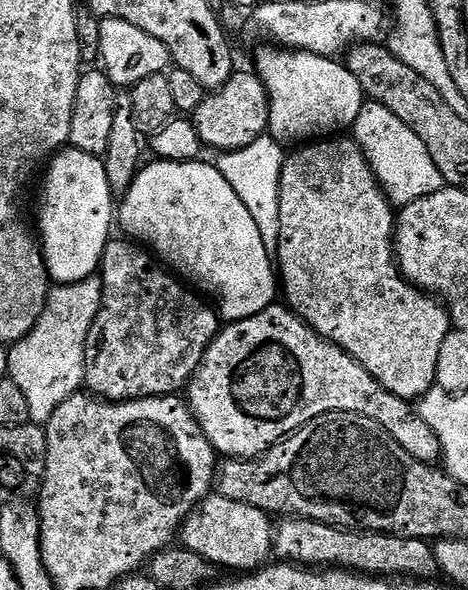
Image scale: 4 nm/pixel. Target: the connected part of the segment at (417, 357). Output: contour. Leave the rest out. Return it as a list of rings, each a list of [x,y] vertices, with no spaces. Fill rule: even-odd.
[[[318,139],[313,143],[303,144],[300,149],[294,152],[291,156],[290,154],[283,160],[281,177],[280,177],[280,219],[278,220],[278,252],[276,254],[277,260],[280,262],[280,269],[286,272],[286,281],[284,277],[284,297],[286,293],[285,300],[289,302],[289,309],[292,312],[298,314],[299,317],[303,318],[306,324],[311,325],[315,331],[321,335],[325,341],[330,341],[334,345],[339,345],[339,347],[348,355],[352,355],[352,359],[356,359],[356,363],[360,363],[364,367],[364,371],[368,371],[368,375],[372,375],[372,379],[376,379],[384,389],[392,391],[392,395],[400,395],[400,399],[414,403],[424,396],[429,389],[435,388],[436,385],[436,363],[440,359],[440,343],[444,343],[444,339],[452,332],[452,322],[450,320],[448,310],[441,300],[435,299],[431,294],[424,293],[422,290],[418,289],[415,285],[411,285],[407,282],[406,278],[402,276],[402,270],[398,268],[398,262],[394,255],[394,222],[396,220],[395,210],[392,208],[389,201],[386,199],[385,193],[382,191],[382,186],[379,185],[377,179],[374,177],[374,173],[370,170],[370,165],[366,162],[366,157],[363,156],[362,150],[358,148],[358,144],[354,142],[353,139],[346,139],[346,141],[338,141],[342,139]],[[315,249],[318,254],[315,255],[314,261],[306,262],[310,257],[310,252]],[[300,296],[306,301],[298,302],[294,301]]]

